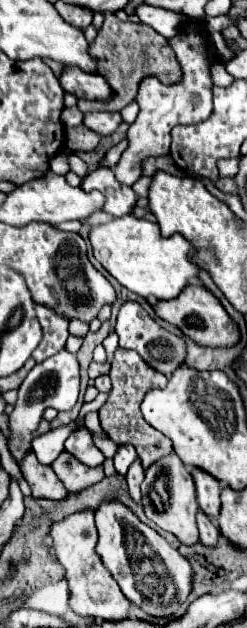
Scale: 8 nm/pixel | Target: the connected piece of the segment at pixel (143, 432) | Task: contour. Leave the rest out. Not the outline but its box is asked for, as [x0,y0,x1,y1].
[99,348,173,470]

